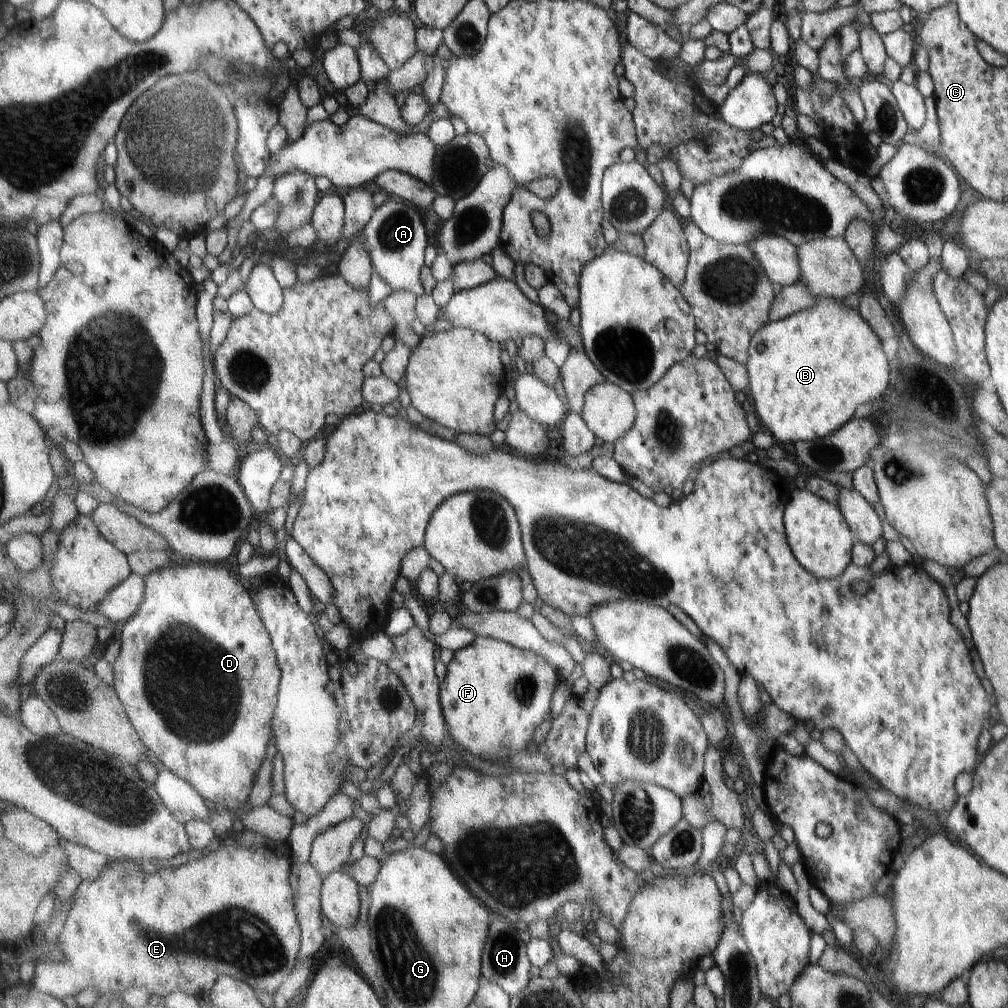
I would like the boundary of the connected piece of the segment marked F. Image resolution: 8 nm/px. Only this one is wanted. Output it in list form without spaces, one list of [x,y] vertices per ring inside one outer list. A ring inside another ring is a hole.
[[[477,637],[471,646],[456,651],[454,661],[448,664],[446,677],[440,681],[448,736],[459,749],[469,750],[481,760],[495,763],[513,759],[519,763],[522,754],[530,750],[533,734],[539,724],[551,716],[551,700],[561,681],[558,670],[539,653],[491,637]]]

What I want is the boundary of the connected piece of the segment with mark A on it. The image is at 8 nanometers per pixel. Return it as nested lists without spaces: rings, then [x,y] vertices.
[[[392,198],[381,205],[371,222],[364,227],[365,248],[371,253],[374,270],[377,271],[395,291],[413,292],[418,297],[425,294],[421,284],[421,268],[425,266],[425,250],[429,246],[429,230],[423,222],[419,208],[406,201]]]

